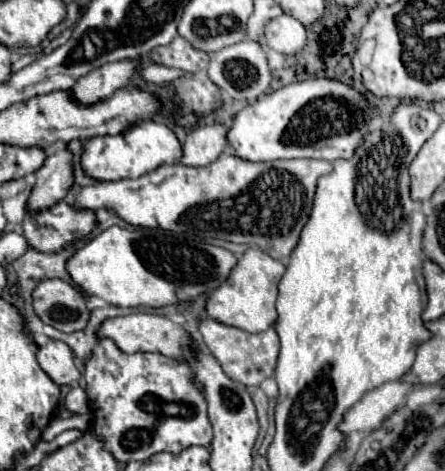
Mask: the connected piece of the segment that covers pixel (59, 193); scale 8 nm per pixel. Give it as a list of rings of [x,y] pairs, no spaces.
[[[68,148],[46,156],[42,168],[34,172],[36,182],[26,200],[28,212],[42,212],[42,208],[52,208],[58,200],[64,200],[74,186],[72,172],[72,152]]]

